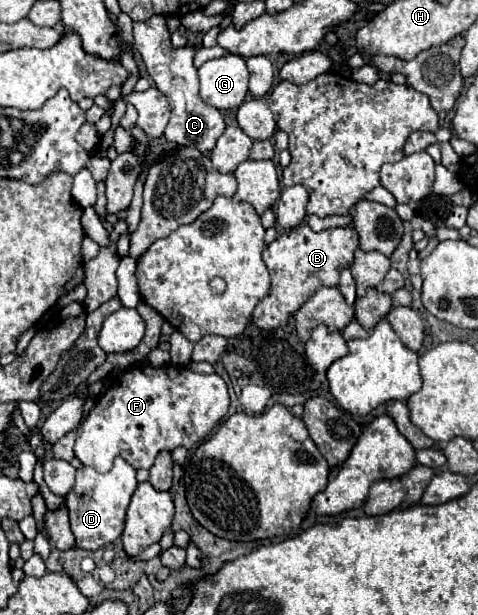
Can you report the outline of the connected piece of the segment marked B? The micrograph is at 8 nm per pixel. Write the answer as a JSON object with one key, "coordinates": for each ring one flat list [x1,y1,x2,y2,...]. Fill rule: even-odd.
{"coordinates":[[301,224,289,232,283,232,275,242,263,250,263,262,271,274,271,290,253,310,251,322,257,328,273,330,283,324,309,300,319,286,337,286,339,274,353,260,353,252,359,246,359,236,353,226,327,228,313,232,307,224]]}

